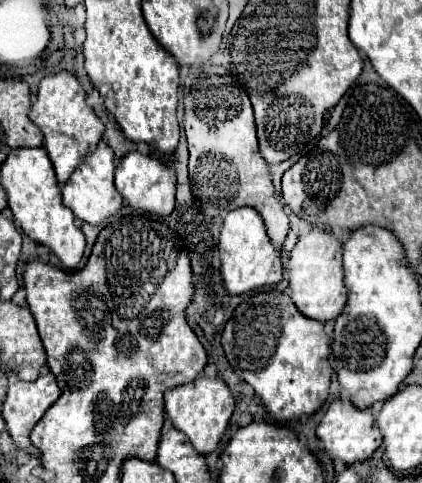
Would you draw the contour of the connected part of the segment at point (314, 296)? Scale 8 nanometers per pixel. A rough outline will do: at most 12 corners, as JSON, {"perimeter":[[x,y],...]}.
{"perimeter":[[302,234],[288,262],[292,300],[314,320],[346,304],[342,242]]}

